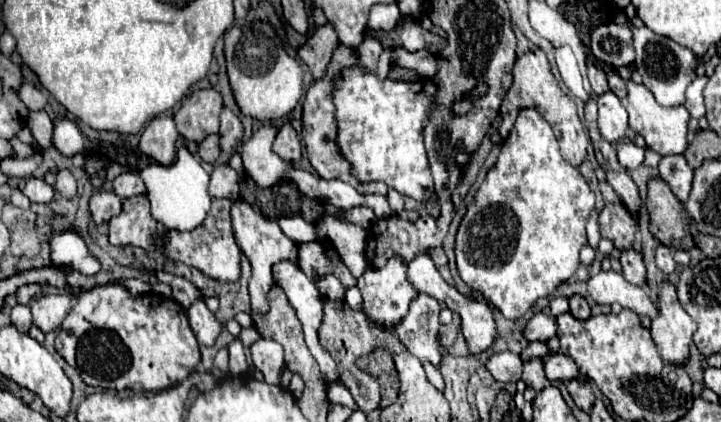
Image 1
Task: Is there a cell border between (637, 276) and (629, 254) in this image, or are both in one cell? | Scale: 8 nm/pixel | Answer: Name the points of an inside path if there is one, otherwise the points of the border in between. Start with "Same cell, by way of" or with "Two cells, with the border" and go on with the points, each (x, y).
Same cell, by way of (639, 273)

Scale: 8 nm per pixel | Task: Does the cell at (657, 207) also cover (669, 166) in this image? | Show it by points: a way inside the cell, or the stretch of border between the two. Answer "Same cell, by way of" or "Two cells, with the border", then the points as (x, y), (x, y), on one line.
Two cells, with the border (658, 175), (662, 179), (664, 179), (666, 183), (668, 183), (670, 189), (672, 190), (672, 193), (684, 204)

